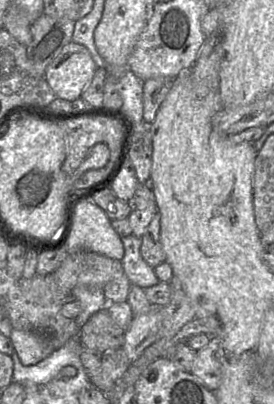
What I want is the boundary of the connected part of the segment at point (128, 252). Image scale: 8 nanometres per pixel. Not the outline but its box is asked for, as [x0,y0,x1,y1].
[120,235,159,289]

